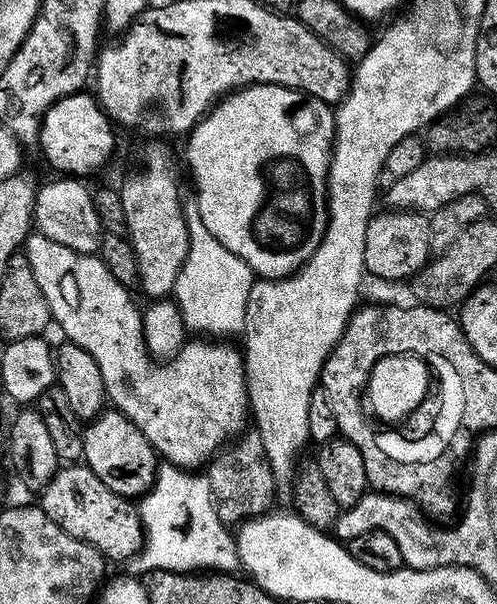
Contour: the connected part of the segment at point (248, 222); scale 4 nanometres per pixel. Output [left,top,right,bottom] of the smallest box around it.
[186,83,335,279]

